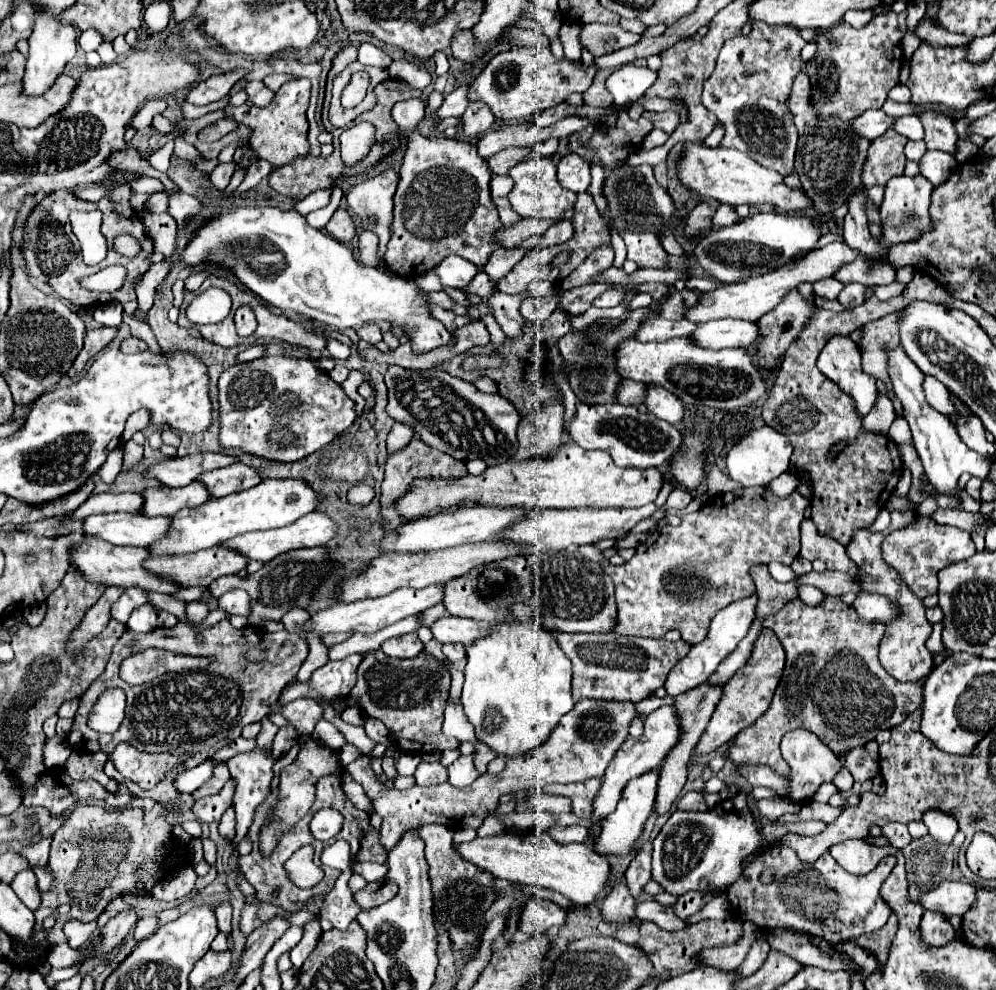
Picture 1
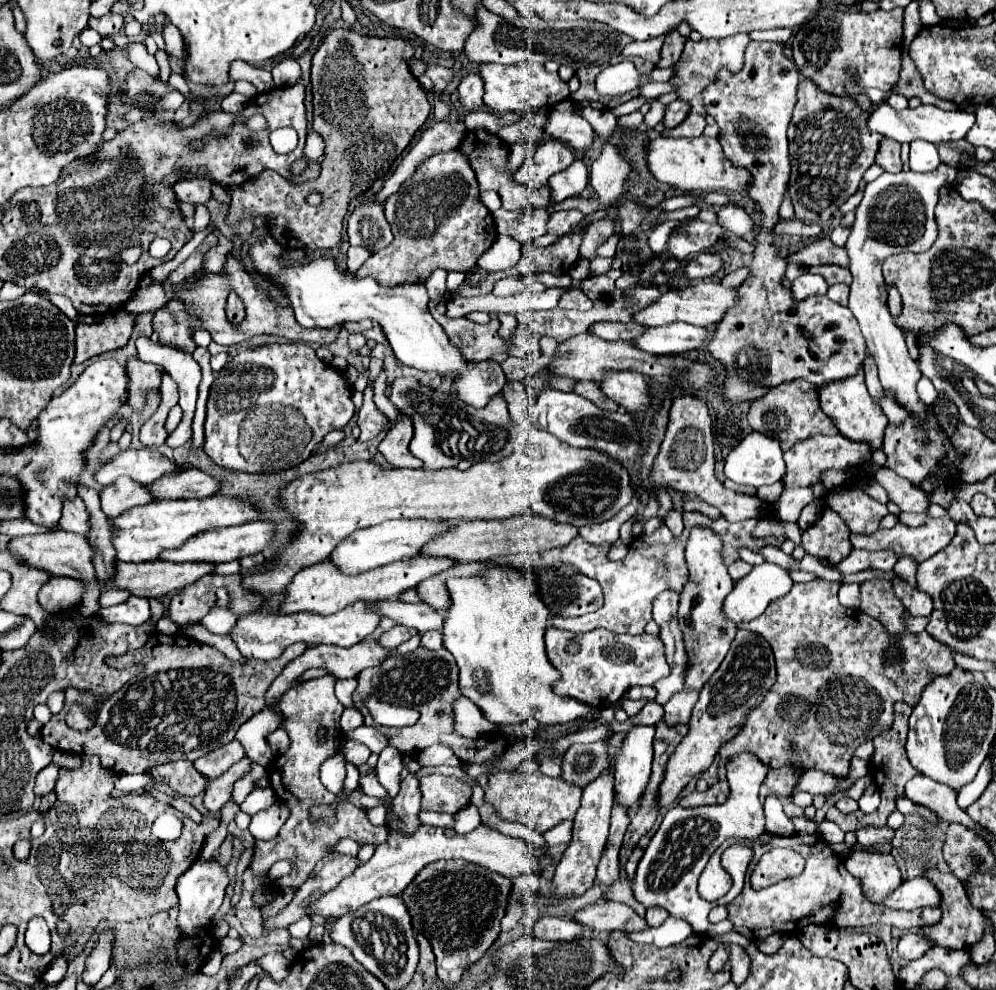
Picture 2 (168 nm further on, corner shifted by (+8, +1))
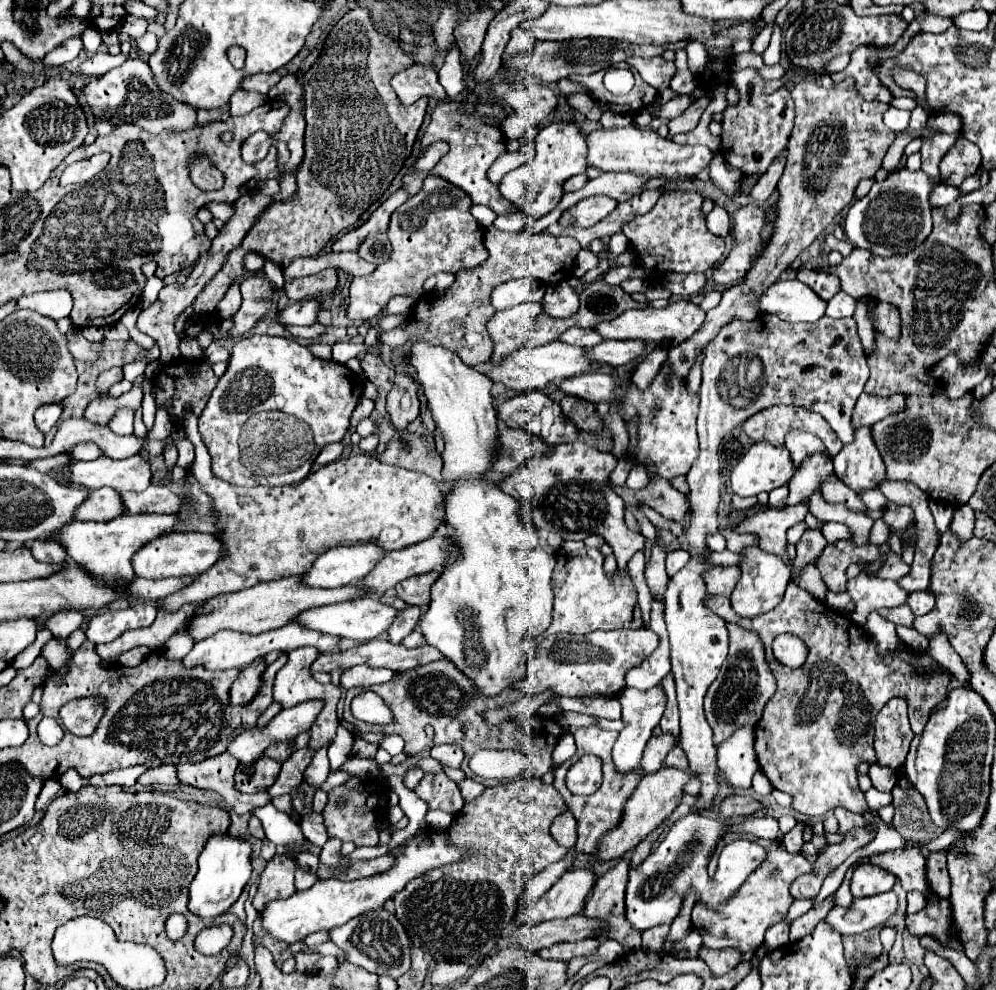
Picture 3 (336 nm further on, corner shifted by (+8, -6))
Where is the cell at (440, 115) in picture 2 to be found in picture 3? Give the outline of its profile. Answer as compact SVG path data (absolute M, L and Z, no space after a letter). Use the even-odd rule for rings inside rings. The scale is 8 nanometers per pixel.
M415 63L413 67L405 69L403 73L397 73L391 79L391 87L401 97L405 105L415 103L419 97L433 97L435 101L445 101L445 89L437 81L437 73L433 67L427 67L423 63Z

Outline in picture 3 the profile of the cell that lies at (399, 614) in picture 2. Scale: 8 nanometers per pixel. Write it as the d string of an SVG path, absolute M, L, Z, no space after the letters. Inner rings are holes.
M359 597L353 601L345 601L345 603L335 603L335 605L325 605L325 607L317 607L311 611L305 611L297 617L297 621L309 629L317 629L323 633L331 633L331 635L339 635L345 639L357 639L357 641L369 641L379 637L381 633L385 633L391 625L391 621L395 621L395 613L399 613L397 609L381 603L375 597Z

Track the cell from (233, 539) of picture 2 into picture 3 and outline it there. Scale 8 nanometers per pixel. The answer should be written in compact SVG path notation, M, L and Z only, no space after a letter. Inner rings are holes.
M177 531L157 537L155 541L147 543L141 551L137 551L133 557L133 569L135 569L135 577L145 577L145 579L161 579L169 575L199 575L207 571L211 565L215 565L217 561L221 561L223 557L225 557L225 549L217 535Z

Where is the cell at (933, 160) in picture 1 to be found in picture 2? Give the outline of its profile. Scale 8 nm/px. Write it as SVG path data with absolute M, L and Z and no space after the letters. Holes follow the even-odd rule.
M915 140L911 142L911 154L909 154L909 168L913 172L931 172L939 166L939 154L937 146L931 142Z

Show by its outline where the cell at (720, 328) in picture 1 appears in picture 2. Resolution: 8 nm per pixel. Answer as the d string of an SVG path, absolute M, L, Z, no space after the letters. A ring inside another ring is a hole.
M675 322L669 326L657 326L643 330L641 336L633 338L631 344L649 354L677 354L699 348L711 336L711 328L701 326L685 326L683 322Z

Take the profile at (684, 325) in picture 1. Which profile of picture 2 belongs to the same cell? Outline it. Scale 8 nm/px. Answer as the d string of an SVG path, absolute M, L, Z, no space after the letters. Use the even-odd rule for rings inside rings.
M595 322L589 326L593 336L605 340L631 340L639 330L643 330L643 326L635 326L633 322Z

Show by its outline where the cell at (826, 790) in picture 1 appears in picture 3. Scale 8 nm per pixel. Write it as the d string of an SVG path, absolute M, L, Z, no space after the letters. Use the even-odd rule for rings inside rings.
M798 822L796 827L794 827L790 832L784 835L782 843L785 845L785 848L791 854L800 853L802 846L804 844L802 835L804 831L804 824L802 822Z

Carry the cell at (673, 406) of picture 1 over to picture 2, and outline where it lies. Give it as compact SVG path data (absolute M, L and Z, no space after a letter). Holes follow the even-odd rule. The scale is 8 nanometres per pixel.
M605 370L603 378L597 382L601 392L623 406L627 412L645 410L651 402L649 388L645 378L639 372L631 370Z

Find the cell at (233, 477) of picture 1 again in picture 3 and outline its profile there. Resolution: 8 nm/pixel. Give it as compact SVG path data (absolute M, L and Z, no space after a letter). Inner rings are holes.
M151 483L141 493L121 493L129 513L177 513L183 499L171 491L169 485Z

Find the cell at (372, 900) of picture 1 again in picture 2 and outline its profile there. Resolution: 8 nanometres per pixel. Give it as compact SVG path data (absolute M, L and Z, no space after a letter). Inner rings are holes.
M425 824L417 826L413 834L389 830L387 840L383 842L383 846L377 846L369 862L357 866L357 870L349 874L347 878L343 878L331 892L323 894L321 898L309 904L309 916L323 916L323 918L343 916L347 912L353 912L365 906L367 902L375 898L397 896L427 864L437 862L437 860L457 860L457 858L463 858L479 866L487 866L489 870L503 874L503 876L511 876L511 878L517 878L519 874L531 874L533 868L543 870L545 866L551 864L547 854L543 858L533 858L531 848L523 840L505 836L483 824L469 834L457 834L453 828L435 828L435 826L425 826Z

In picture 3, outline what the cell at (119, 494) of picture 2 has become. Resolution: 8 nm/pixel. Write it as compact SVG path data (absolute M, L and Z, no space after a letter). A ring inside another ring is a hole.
M101 487L81 503L81 507L75 511L75 517L79 521L111 521L125 513L125 505L121 495L111 487Z

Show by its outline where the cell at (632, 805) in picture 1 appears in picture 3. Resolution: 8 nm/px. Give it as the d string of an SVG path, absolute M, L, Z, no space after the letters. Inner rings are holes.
M625 687L623 693L619 695L619 701L623 707L625 727L619 731L619 739L613 745L613 763L619 773L631 773L631 771L639 771L639 759L643 757L643 749L645 749L649 737L653 735L653 727L659 725L659 719L663 715L667 699L659 687L653 687L645 693L631 689L631 687Z

